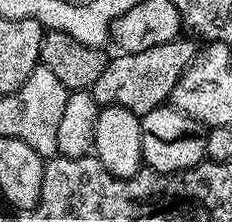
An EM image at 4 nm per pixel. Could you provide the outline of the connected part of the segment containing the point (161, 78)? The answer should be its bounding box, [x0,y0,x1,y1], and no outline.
[90,36,199,116]

